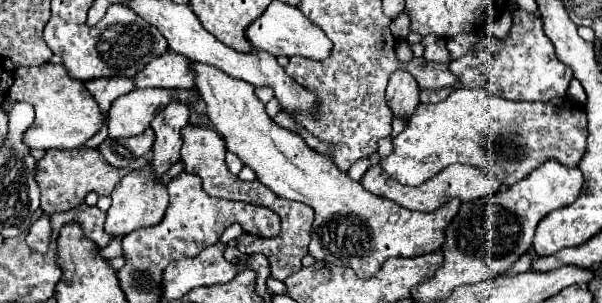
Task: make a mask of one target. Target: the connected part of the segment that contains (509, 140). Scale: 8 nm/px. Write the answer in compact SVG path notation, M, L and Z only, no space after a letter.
M458 88L438 104L420 104L406 128L392 140L394 150L388 158L380 160L380 166L406 186L418 186L450 164L470 164L482 168L494 174L494 178L500 178L500 184L512 186L548 160L556 160L564 166L576 166L586 150L586 132L586 112L570 98L554 98L550 102L514 102L498 98L484 88Z

